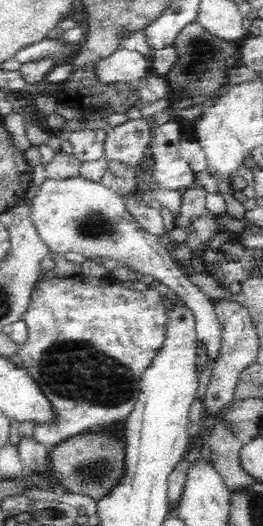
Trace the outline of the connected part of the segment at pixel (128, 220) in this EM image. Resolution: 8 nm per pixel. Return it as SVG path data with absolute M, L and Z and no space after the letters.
M80 176L67 181L46 179L38 188L36 197L27 204L40 238L50 246L51 251L62 255L80 253L97 261L114 259L136 273L152 275L157 283L172 289L183 304L194 312L197 339L214 361L218 355L221 328L213 299L188 280L188 276L174 262L172 254L160 244L158 236L148 233L128 213L122 196L102 183L82 180Z

